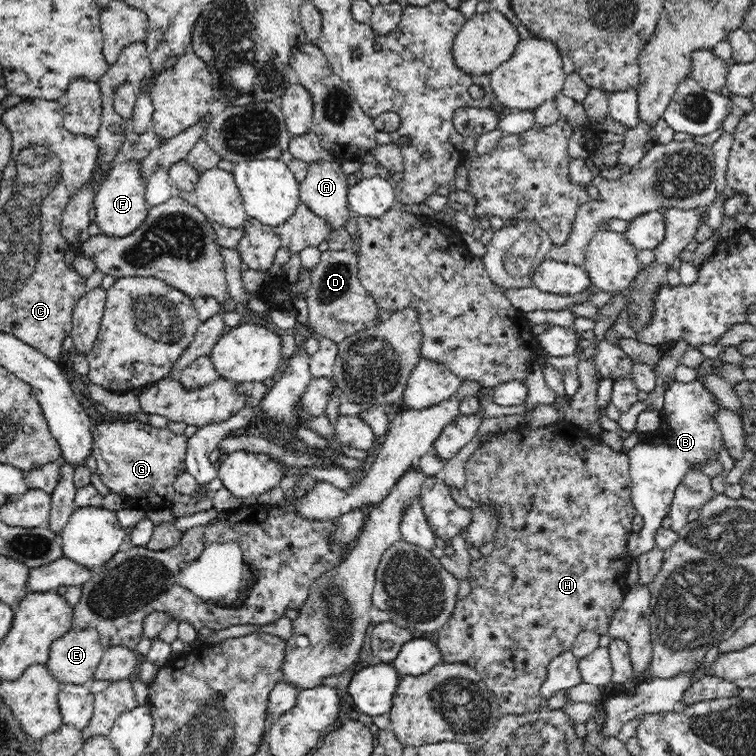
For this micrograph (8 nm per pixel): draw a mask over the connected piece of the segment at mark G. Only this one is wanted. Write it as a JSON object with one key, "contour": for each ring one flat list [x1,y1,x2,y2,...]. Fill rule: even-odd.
{"contour":[[138,420,100,423,93,431,91,448,97,462,95,472,109,492,123,496,127,508,148,511,172,505,177,495,174,479,186,471,188,439,185,434,176,435]]}

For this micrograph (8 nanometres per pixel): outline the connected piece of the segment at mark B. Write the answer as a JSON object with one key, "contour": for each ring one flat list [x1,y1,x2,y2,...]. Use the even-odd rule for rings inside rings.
{"contour":[[701,375,692,382,674,380,665,390,659,428,652,432,661,441,653,443,642,439,627,453,632,479,631,501,645,523,645,527,640,532,633,532,628,540,628,551,634,560,656,547,655,530,662,527,662,520,669,516,676,488,686,472,700,471,710,462,718,462,722,450,726,448,720,423,716,421,720,410,722,406,716,394,706,386]]}

